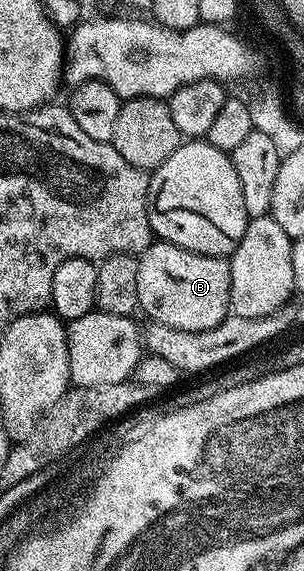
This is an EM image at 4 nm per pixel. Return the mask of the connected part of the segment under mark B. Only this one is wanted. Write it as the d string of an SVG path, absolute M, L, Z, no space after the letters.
M151 241L150 247L138 258L136 296L141 313L146 313L150 322L159 322L168 328L180 328L184 332L200 332L204 328L216 328L216 324L223 322L231 313L229 261L188 252L171 242Z

